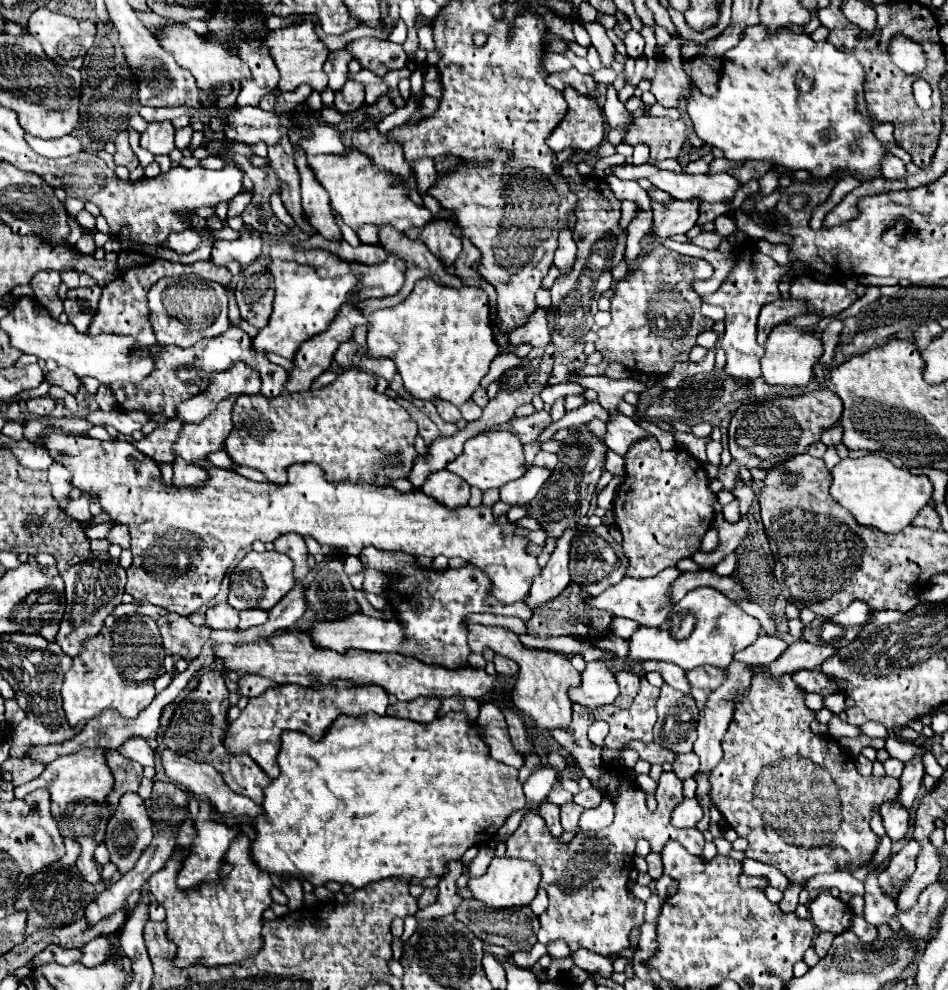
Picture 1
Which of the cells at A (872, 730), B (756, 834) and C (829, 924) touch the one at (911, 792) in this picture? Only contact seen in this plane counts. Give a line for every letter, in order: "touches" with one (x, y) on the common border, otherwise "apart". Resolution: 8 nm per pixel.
A: apart
B: touches (899, 788)
C: apart

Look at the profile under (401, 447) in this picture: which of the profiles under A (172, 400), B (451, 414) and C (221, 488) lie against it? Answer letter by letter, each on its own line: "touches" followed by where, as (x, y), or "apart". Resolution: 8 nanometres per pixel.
A: touches (274, 397)
B: apart
C: touches (324, 476)

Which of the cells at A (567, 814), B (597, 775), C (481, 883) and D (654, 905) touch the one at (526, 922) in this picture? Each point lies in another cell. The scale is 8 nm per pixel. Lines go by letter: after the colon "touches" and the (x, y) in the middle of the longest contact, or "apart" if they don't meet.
A: apart
B: touches (539, 928)
C: touches (497, 908)
D: apart

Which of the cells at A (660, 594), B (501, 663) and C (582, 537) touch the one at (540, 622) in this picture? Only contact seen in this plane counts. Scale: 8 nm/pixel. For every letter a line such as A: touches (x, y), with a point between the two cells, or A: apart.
A: touches (596, 607)
B: apart
C: touches (579, 587)

